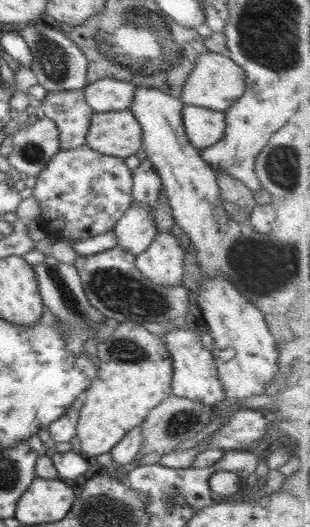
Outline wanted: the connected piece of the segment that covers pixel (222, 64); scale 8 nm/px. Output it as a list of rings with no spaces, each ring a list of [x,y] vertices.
[[[214,52],[198,56],[195,67],[183,86],[184,104],[226,112],[240,98],[246,88],[246,73],[229,57]]]

